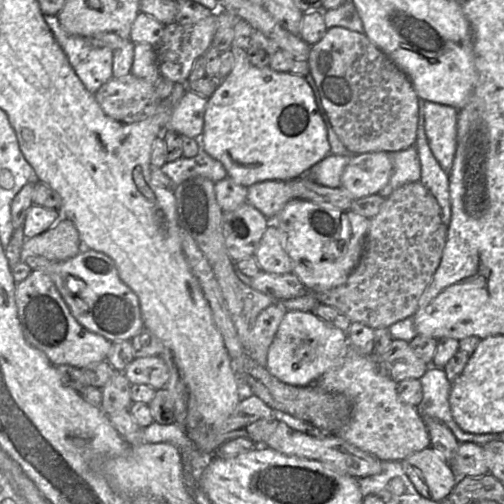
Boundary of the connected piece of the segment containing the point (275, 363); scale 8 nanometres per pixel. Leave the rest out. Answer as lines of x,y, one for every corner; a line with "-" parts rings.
288,311
268,350
266,368
281,382
293,386
313,384
325,372
342,364
348,349
347,332
313,312

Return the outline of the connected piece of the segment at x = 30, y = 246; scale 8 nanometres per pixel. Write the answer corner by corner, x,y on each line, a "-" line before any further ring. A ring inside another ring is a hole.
61,217
51,228
25,239
21,261
29,256
41,256
50,261
65,261
75,257
83,246
75,225

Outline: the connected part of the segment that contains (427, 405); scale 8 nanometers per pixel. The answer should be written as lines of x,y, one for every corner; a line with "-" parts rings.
428,366
427,371
419,378
423,397
417,405
420,416
430,416
441,420
451,430
458,442
473,442
484,445
499,440
498,433
476,434
462,430
455,422
449,404
451,382
447,379
444,368

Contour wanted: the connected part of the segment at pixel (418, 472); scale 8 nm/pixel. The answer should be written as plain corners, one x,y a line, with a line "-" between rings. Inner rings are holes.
432,447
414,452
401,462
416,490
427,499
442,502
458,482
444,456

